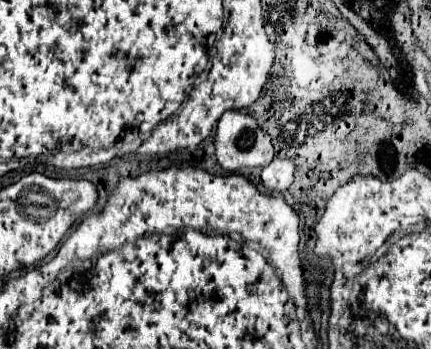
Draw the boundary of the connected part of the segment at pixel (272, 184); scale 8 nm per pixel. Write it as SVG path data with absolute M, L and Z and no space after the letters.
M273 159L263 171L261 181L265 191L269 193L283 193L293 183L293 171L295 165L289 159Z

